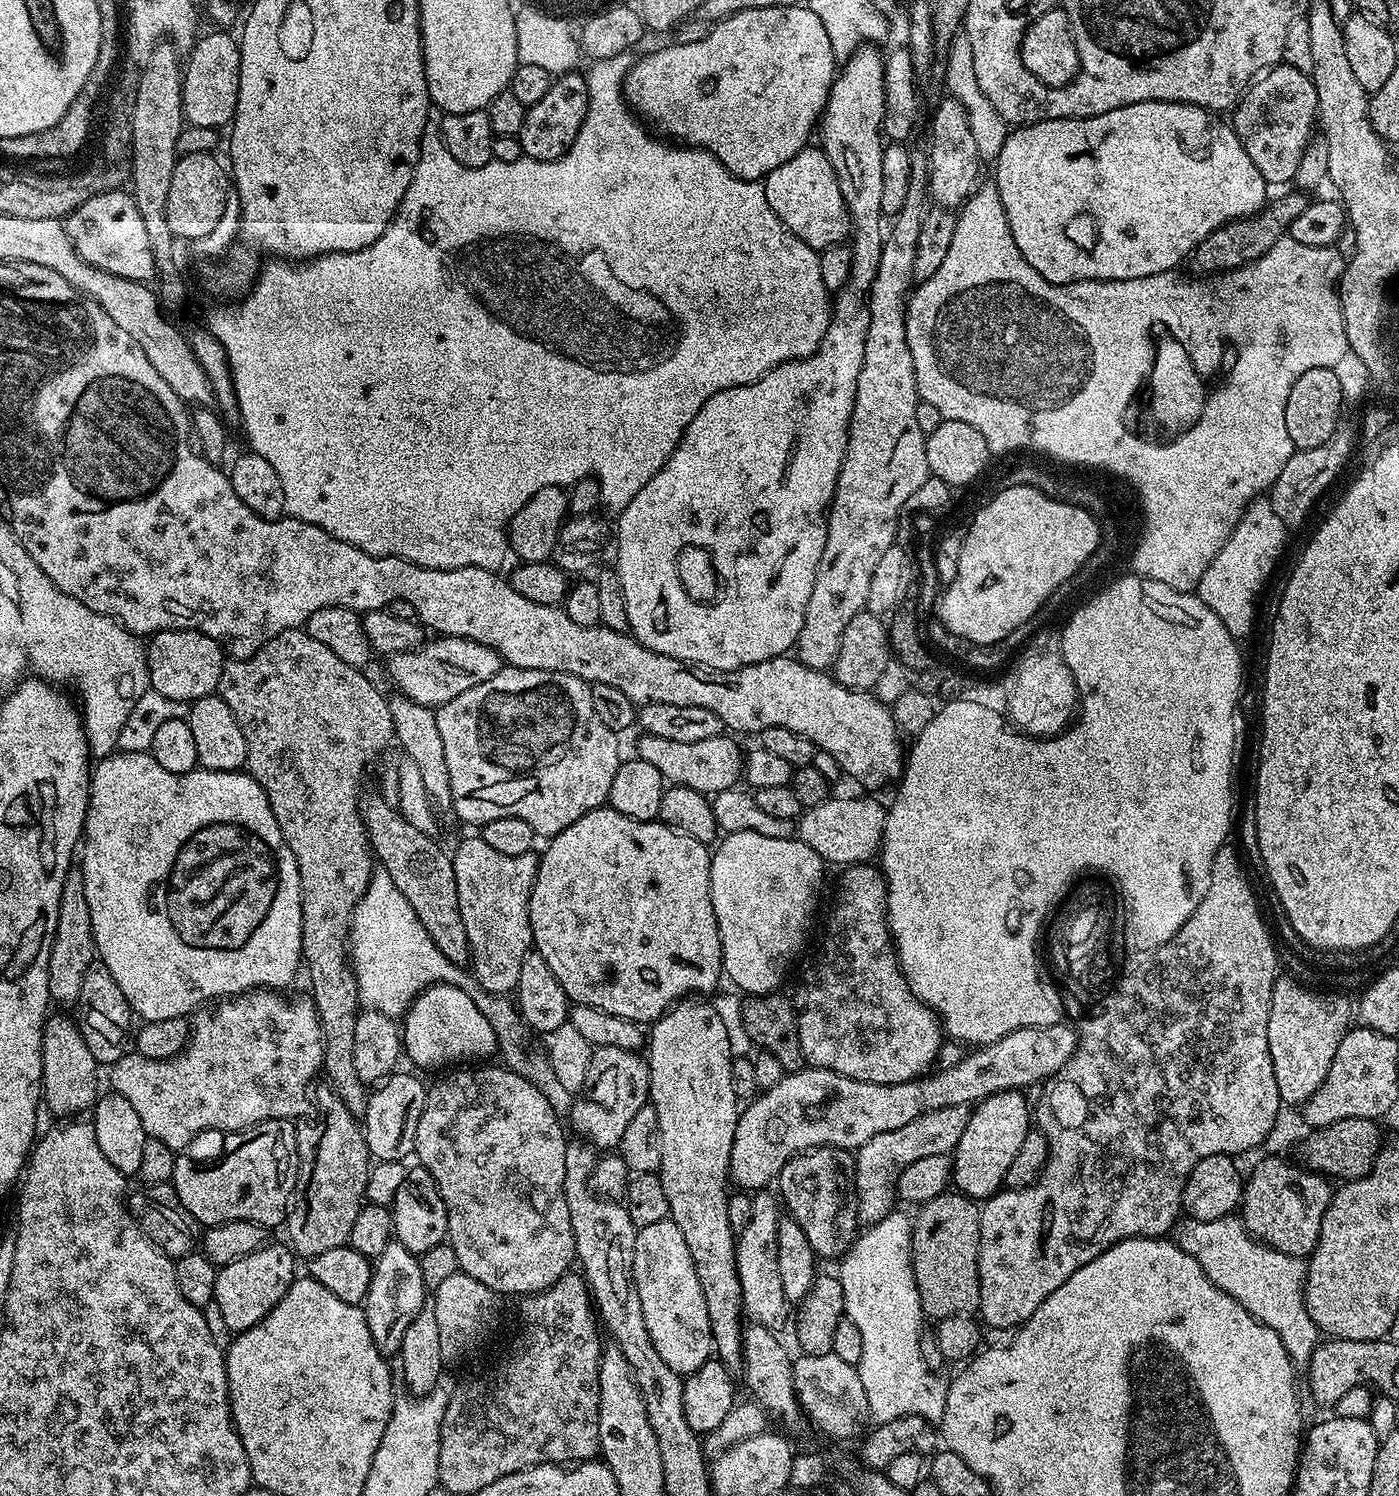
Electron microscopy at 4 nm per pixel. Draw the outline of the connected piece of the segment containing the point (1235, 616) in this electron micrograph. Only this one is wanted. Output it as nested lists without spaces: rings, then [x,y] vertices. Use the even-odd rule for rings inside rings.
[[[1257,498],[1249,504],[1240,521],[1234,526],[1230,538],[1214,554],[1206,574],[1202,574],[1198,595],[1200,600],[1222,618],[1231,636],[1243,638],[1252,632],[1252,619],[1256,616],[1256,599],[1284,548],[1284,520],[1271,509],[1268,498]]]

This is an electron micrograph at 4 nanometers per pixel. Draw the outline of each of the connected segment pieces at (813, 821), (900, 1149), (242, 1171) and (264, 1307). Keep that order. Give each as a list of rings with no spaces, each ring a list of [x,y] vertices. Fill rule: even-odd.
[[[829,798],[807,809],[798,820],[798,838],[824,859],[825,865],[869,863],[879,853],[884,837],[885,805],[876,800],[836,800]]]
[[[969,1105],[962,1106],[942,1106],[942,1110],[930,1110],[914,1122],[906,1122],[906,1126],[898,1126],[898,1130],[886,1130],[886,1134],[877,1134],[875,1138],[870,1138],[855,1153],[854,1156],[854,1183],[856,1185],[856,1211],[859,1219],[865,1225],[878,1222],[886,1218],[886,1214],[893,1211],[897,1203],[896,1187],[900,1185],[900,1175],[910,1162],[918,1162],[918,1158],[930,1158],[930,1154],[952,1154],[955,1153],[958,1142],[962,1138],[962,1130],[966,1130],[968,1121]]]
[[[291,1119],[267,1120],[243,1132],[227,1133],[223,1137],[224,1157],[213,1164],[199,1164],[184,1156],[188,1154],[177,1155],[170,1183],[197,1225],[211,1226],[231,1220],[245,1220],[271,1230],[275,1224],[285,1223],[298,1167],[298,1128],[292,1124],[295,1123]]]
[[[266,1242],[258,1250],[223,1265],[216,1273],[214,1294],[216,1303],[222,1310],[222,1319],[232,1334],[250,1330],[262,1318],[274,1310],[278,1302],[288,1293],[288,1287],[297,1279],[297,1257],[287,1243]]]

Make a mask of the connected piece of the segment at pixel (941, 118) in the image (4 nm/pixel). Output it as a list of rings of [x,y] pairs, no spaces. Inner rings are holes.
[[[944,98],[937,106],[936,113],[932,116],[932,133],[928,136],[926,155],[928,195],[931,203],[949,210],[959,209],[977,187],[982,167],[978,146],[974,143],[974,134],[970,131],[968,112],[962,106],[962,102]]]

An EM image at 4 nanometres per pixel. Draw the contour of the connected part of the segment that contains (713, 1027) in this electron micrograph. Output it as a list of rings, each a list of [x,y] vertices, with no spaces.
[[[685,998],[672,1005],[659,1020],[651,1025],[646,1036],[646,1059],[648,1061],[648,1094],[650,1103],[658,1114],[658,1126],[662,1138],[662,1162],[660,1163],[659,1178],[662,1182],[662,1191],[666,1194],[668,1214],[671,1220],[682,1230],[682,1238],[686,1238],[686,1246],[690,1246],[690,1258],[694,1258],[694,1270],[698,1274],[698,1282],[702,1286],[702,1294],[706,1298],[706,1310],[710,1314],[712,1323],[712,1347],[715,1355],[721,1362],[728,1365],[729,1369],[736,1370],[741,1367],[744,1355],[744,1328],[742,1321],[742,1286],[738,1282],[738,1266],[736,1265],[736,1236],[730,1230],[730,1222],[726,1219],[726,1206],[730,1195],[730,1150],[734,1146],[734,1130],[738,1119],[738,1101],[734,1094],[734,1082],[732,1081],[733,1054],[730,1048],[729,1035],[726,1034],[725,1023],[718,1018],[718,1013],[713,1005],[704,998]]]

